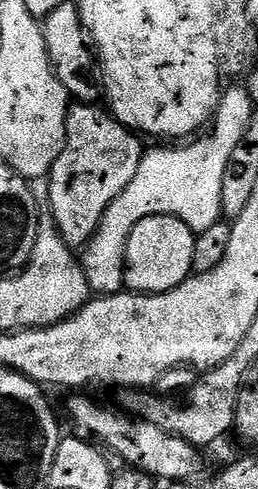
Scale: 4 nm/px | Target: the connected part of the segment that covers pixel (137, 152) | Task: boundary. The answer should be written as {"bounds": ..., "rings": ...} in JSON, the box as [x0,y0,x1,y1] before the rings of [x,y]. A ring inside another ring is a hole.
{"bounds":[47,104,145,248],"rings":[[[75,104],[68,109],[64,150],[57,157],[49,175],[49,183],[51,182],[51,187],[47,190],[48,196],[51,197],[49,213],[55,219],[55,226],[61,232],[61,236],[72,248],[83,248],[90,242],[109,204],[113,204],[113,200],[117,200],[117,196],[125,192],[129,180],[137,176],[137,168],[145,153],[145,146],[139,143],[140,135],[122,126],[114,114],[104,107],[103,110],[99,104]]]}

